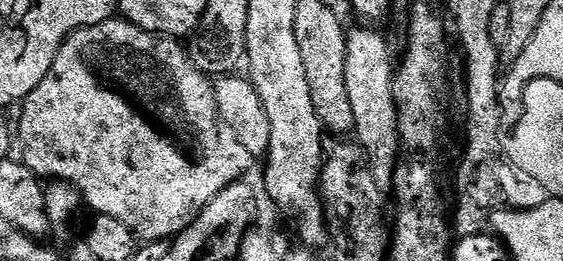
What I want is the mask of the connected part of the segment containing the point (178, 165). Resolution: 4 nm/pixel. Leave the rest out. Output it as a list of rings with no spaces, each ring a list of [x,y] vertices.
[[[115,16],[104,20],[100,24],[95,26],[85,26],[83,30],[77,30],[75,34],[69,34],[69,36],[64,40],[62,47],[56,52],[56,60],[52,64],[52,68],[48,72],[48,76],[44,76],[44,80],[40,80],[40,84],[36,84],[34,89],[27,98],[21,103],[20,109],[22,109],[22,119],[19,120],[18,126],[16,122],[16,142],[22,145],[22,154],[20,154],[20,161],[29,168],[33,174],[38,175],[39,178],[43,180],[57,180],[66,183],[67,186],[73,186],[75,190],[78,191],[81,201],[86,202],[91,206],[91,211],[94,214],[103,214],[104,216],[113,216],[114,219],[120,220],[124,224],[128,224],[128,228],[133,232],[134,237],[141,240],[143,243],[147,242],[160,242],[163,240],[173,239],[175,236],[182,233],[183,230],[189,228],[190,223],[194,221],[201,210],[211,200],[216,197],[220,192],[224,192],[224,188],[228,188],[233,182],[239,181],[243,177],[242,174],[246,169],[249,168],[250,162],[252,162],[252,156],[248,152],[248,148],[244,148],[244,144],[240,144],[236,140],[236,136],[223,127],[222,123],[218,121],[217,117],[213,113],[210,114],[198,114],[202,110],[202,101],[207,101],[208,90],[202,86],[190,86],[190,74],[192,75],[192,67],[190,64],[190,56],[187,47],[183,45],[181,41],[177,38],[165,38],[163,34],[153,34],[152,32],[144,32],[144,28],[136,28],[136,24],[127,22],[125,18],[121,16]]]

